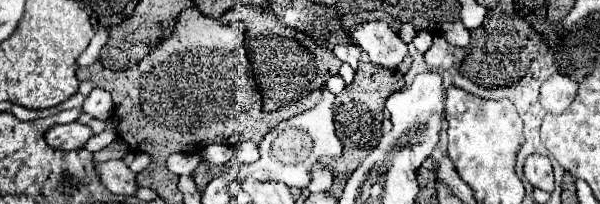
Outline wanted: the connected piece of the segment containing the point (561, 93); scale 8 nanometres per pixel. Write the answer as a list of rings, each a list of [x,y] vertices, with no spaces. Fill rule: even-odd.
[[[552,74],[540,90],[540,102],[550,114],[564,112],[578,92],[578,82],[566,74]]]

